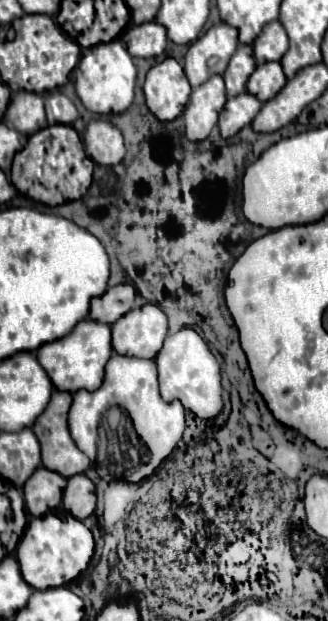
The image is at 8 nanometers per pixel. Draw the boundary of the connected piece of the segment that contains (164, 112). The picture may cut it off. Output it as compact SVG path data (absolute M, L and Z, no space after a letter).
M171 57L149 69L143 91L147 107L159 121L177 119L191 95L191 87L183 73L183 67Z

